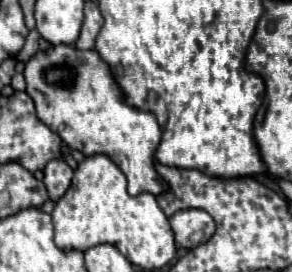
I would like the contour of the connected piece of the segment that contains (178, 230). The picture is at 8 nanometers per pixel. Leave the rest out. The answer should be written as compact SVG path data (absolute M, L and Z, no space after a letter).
M203 209L177 211L171 219L171 229L179 249L193 249L205 243L215 233L215 223Z

